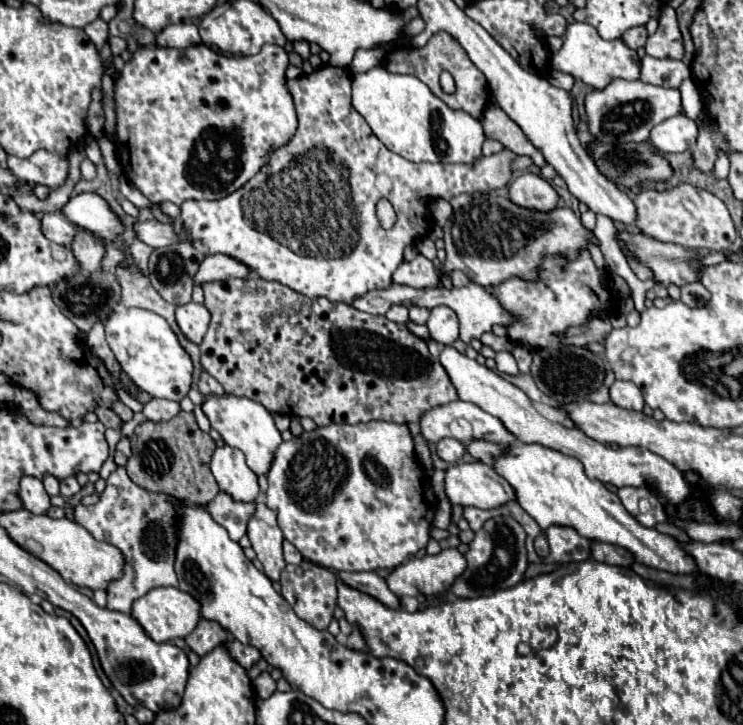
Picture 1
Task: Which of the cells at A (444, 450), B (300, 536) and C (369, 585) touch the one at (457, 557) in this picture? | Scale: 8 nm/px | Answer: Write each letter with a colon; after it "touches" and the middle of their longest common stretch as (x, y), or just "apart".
A: apart
B: touches (403, 562)
C: touches (391, 590)

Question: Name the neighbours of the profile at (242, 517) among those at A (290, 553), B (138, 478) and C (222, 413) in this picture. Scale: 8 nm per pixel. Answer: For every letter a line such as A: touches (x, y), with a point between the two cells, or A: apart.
A: apart
B: touches (212, 499)
C: apart

